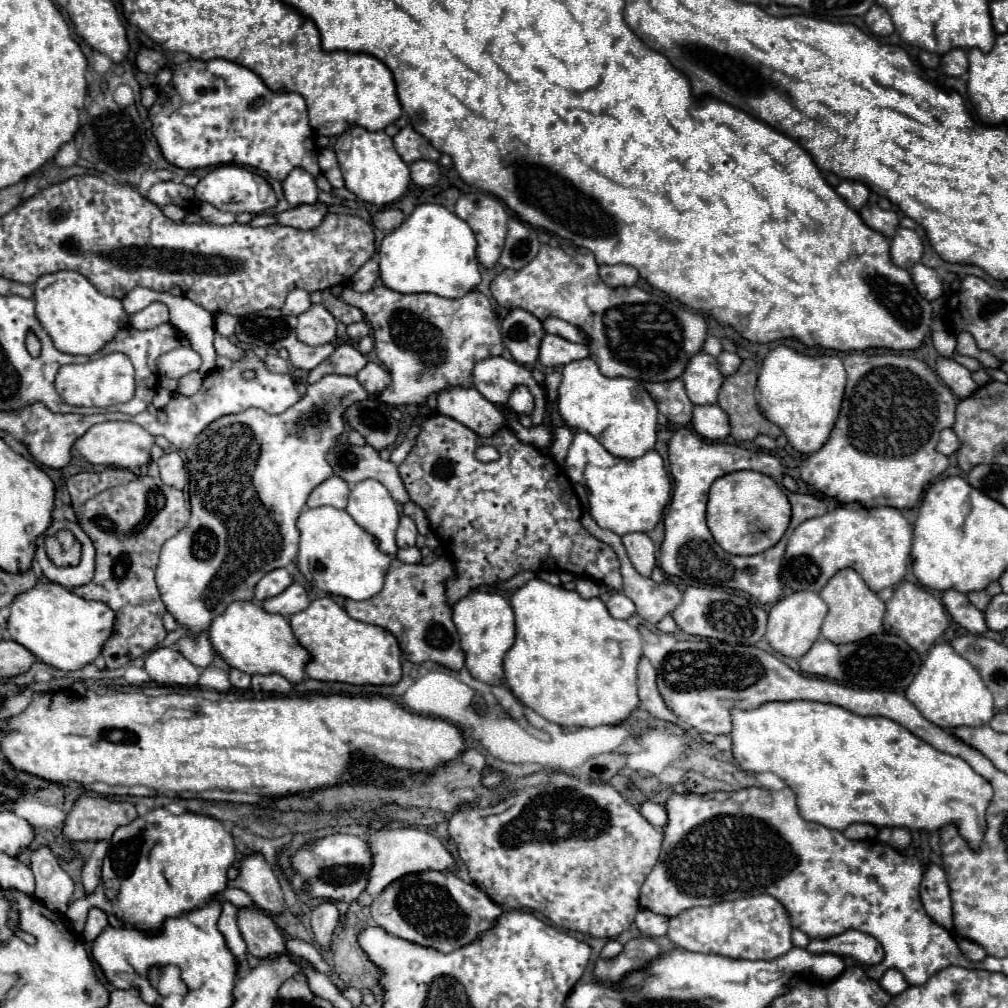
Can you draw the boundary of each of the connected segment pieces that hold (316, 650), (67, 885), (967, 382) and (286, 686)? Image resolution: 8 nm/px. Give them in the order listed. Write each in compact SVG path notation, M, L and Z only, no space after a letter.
M318 598L306 610L290 616L290 624L298 642L310 652L312 662L306 666L306 674L324 682L346 684L396 684L402 678L400 648L396 638L380 626L364 624L346 614L332 598Z
M38 848L32 854L32 872L36 876L34 898L48 910L64 914L74 892L72 878L60 868L58 858L48 848Z
M938 358L936 372L944 380L944 384L948 384L948 388L952 388L952 392L960 398L970 396L978 388L978 384L972 380L972 372L954 360Z
M266 674L266 676L252 676L252 690L254 692L274 692L274 694L290 694L292 684L280 674Z

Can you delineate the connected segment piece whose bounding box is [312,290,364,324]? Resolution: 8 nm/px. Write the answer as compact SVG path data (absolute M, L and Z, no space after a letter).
M330 290L314 292L314 294L312 294L312 302L322 304L324 308L328 308L328 312L330 312L336 320L340 320L340 322L344 322L344 324L352 324L352 322L364 320L364 314L360 312L360 308L350 306L350 304L344 304L340 298L332 296Z

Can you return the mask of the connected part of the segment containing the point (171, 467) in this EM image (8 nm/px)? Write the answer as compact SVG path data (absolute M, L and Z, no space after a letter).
M178 452L164 454L158 460L158 468L160 468L160 478L164 480L164 484L168 484L172 488L180 488L180 490L186 488L188 476L186 476L184 462L182 462L182 458L180 458Z

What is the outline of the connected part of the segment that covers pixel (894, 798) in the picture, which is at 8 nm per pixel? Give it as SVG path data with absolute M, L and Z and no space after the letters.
M794 700L794 702L768 702L756 710L732 710L732 752L736 762L748 770L748 772L772 772L778 778L782 778L792 792L796 794L796 804L800 808L800 816L804 816L804 820L808 822L818 822L826 828L834 828L834 830L844 830L854 822L864 822L864 824L872 824L876 828L884 828L884 826L900 826L900 828L908 828L908 830L928 830L928 832L936 832L940 828L944 828L944 824L956 824L960 836L964 836L964 840L968 840L968 846L976 852L976 848L980 848L980 840L984 838L984 828L986 824L986 808L992 800L992 786L980 776L976 774L964 760L960 760L958 756L940 752L936 748L932 748L928 742L920 740L918 736L914 736L912 732L908 732L904 726L896 724L894 720L882 718L882 716L858 716L854 712L848 712L840 706L834 704L822 704L822 702L806 702L806 700Z

